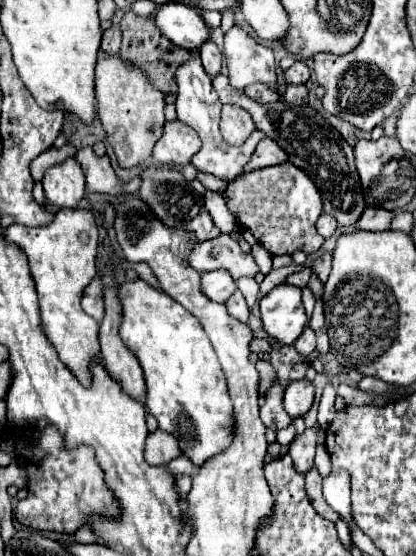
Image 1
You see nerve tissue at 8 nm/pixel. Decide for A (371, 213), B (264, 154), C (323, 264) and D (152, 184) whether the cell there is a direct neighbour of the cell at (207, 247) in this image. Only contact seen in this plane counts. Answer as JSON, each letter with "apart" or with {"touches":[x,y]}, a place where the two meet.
{"A":"apart","B":"apart","C":"apart","D":{"touches":[208,239]}}

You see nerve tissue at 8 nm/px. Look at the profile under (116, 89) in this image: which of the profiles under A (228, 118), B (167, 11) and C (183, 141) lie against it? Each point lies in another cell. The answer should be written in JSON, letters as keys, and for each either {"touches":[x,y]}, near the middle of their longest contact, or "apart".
{"A":"apart","B":"apart","C":{"touches":[157,139]}}

